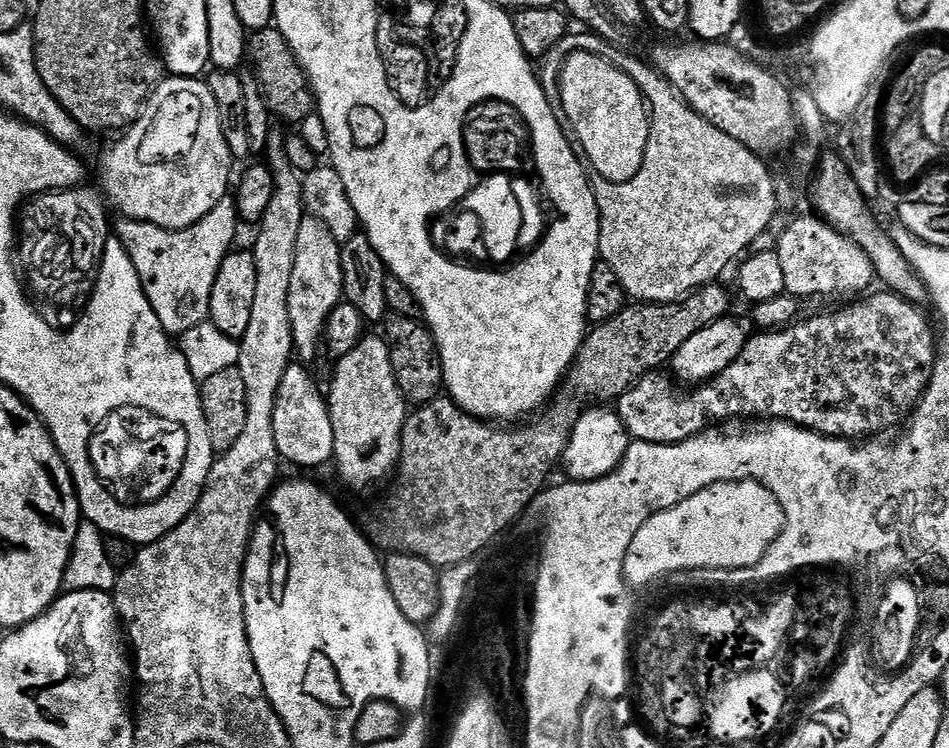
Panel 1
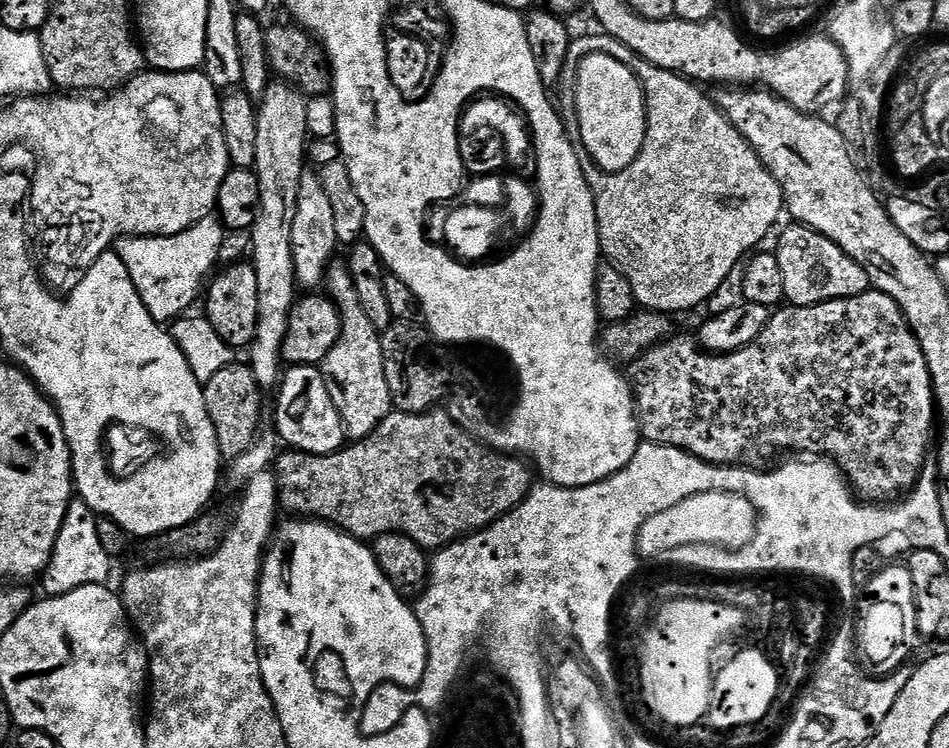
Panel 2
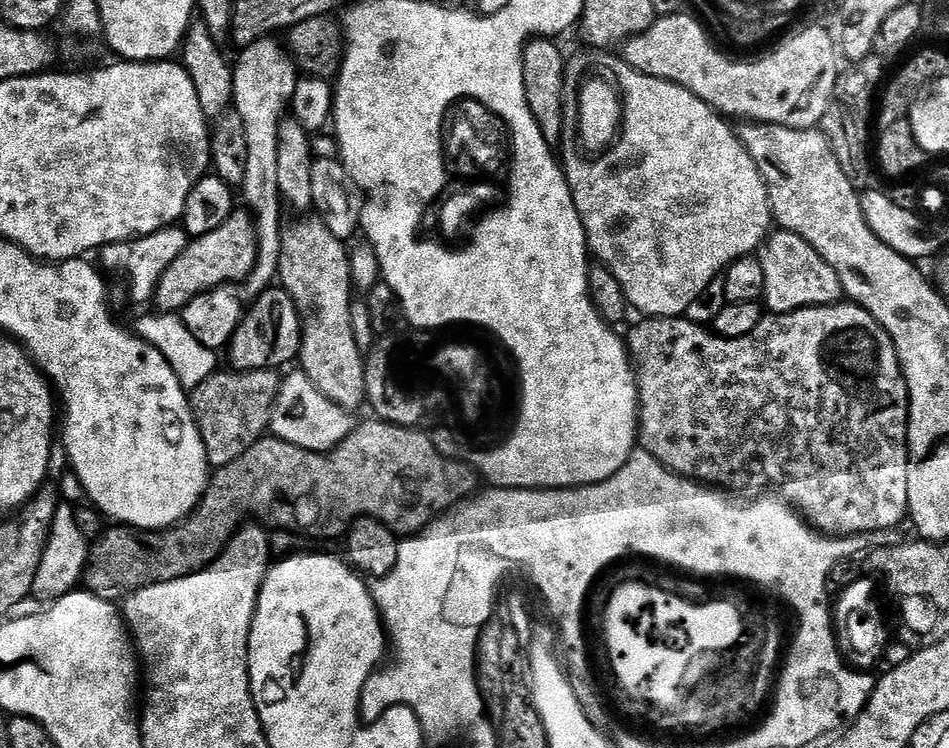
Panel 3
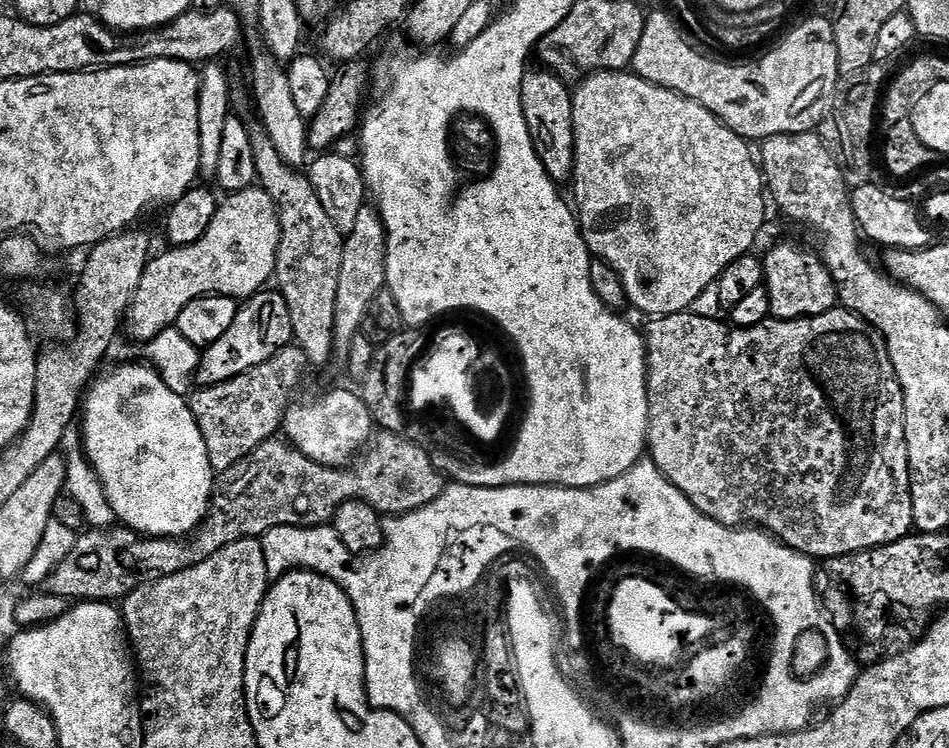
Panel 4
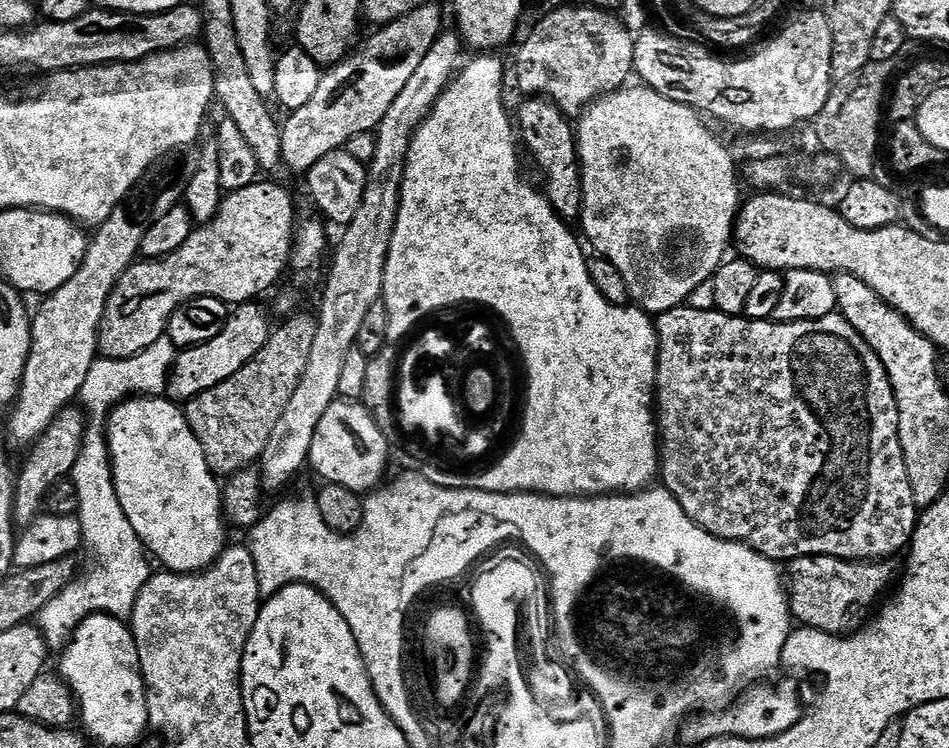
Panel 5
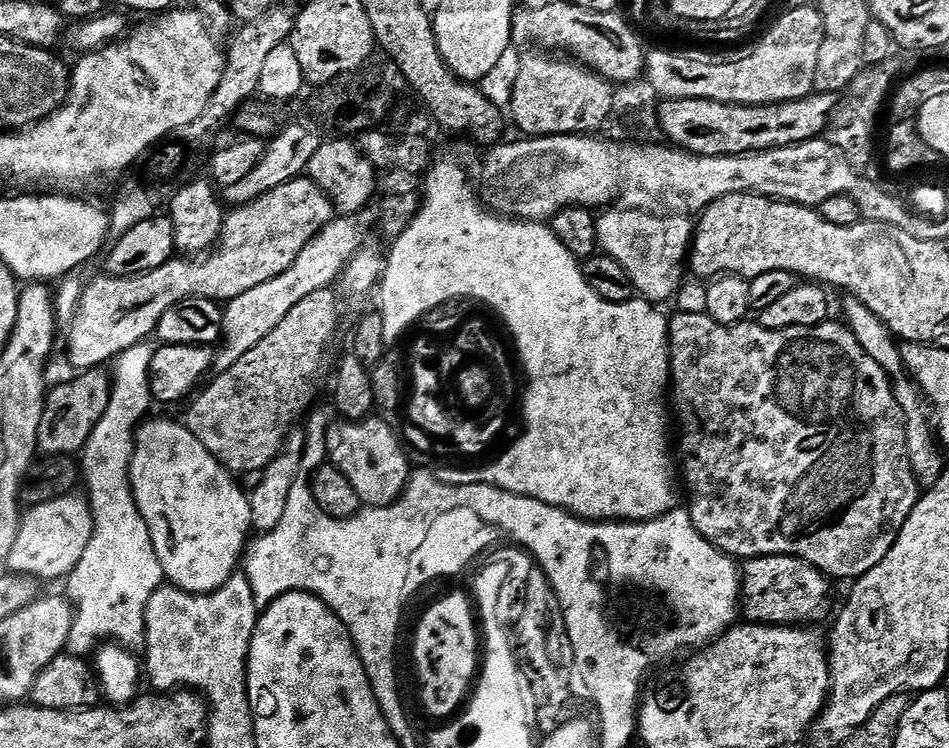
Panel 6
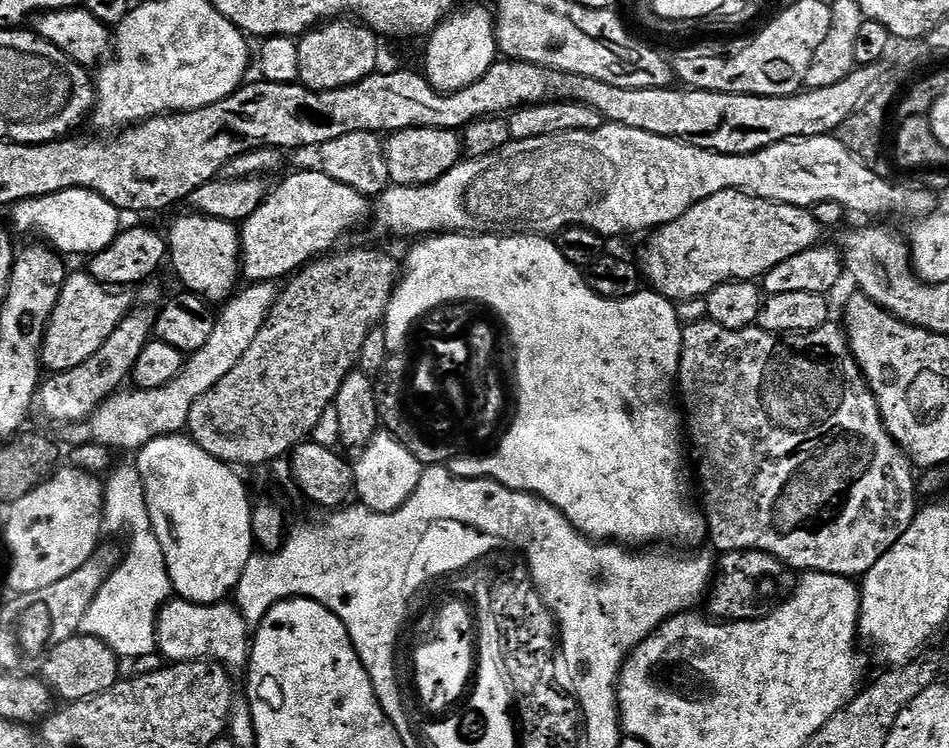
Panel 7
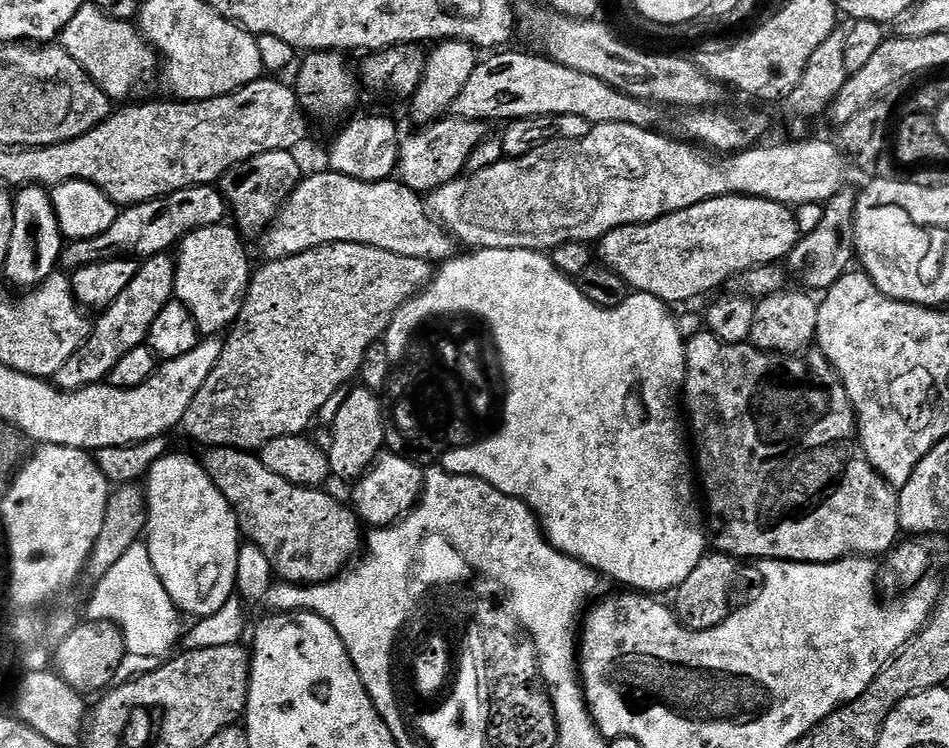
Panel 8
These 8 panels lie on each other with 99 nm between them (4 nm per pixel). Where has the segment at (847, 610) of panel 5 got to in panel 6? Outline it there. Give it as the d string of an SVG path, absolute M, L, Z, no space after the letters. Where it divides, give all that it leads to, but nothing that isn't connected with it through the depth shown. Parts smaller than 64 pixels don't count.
M790 555L758 556L747 559L742 566L744 573L744 612L752 622L770 624L777 627L798 626L809 623L810 619L824 611L830 596L831 579L810 566L805 560Z

